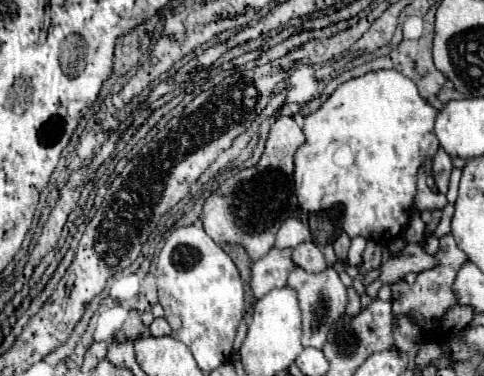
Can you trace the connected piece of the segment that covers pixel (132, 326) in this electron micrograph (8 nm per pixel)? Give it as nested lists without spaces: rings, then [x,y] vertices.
[[[130,311],[128,319],[126,319],[124,327],[122,327],[122,333],[126,335],[128,341],[134,341],[134,339],[138,339],[138,337],[142,337],[146,333],[146,331],[142,331],[142,327],[144,327],[144,323],[140,319],[140,313],[138,311]]]

